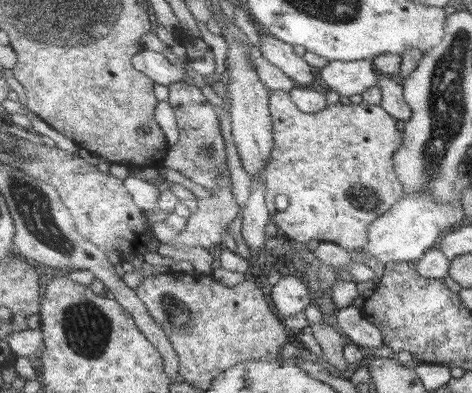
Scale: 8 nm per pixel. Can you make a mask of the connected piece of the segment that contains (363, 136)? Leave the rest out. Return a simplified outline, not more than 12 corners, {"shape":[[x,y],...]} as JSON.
{"shape":[[271,91],[262,172],[298,246],[366,258],[368,227],[405,196],[404,143],[381,105],[302,112]]}

